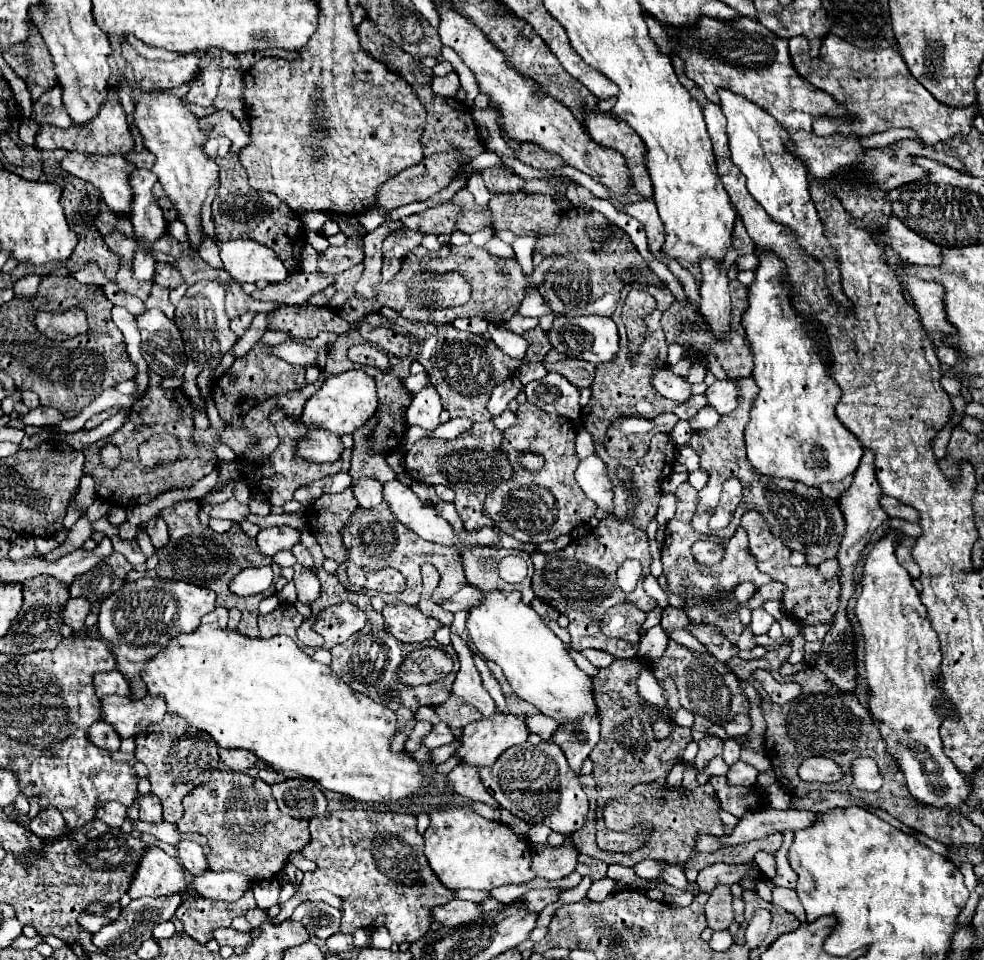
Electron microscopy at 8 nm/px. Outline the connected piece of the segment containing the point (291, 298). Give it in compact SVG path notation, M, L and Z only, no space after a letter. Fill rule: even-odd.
M297 272L297 274L291 274L283 282L275 282L263 290L255 290L251 296L257 300L269 300L275 304L291 304L293 306L293 304L305 304L309 300L309 296L325 290L331 284L335 284L333 274Z

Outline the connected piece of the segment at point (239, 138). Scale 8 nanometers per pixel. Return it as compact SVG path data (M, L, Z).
M215 112L213 116L203 118L203 126L211 128L211 134L231 138L233 152L237 154L243 146L251 144L251 136L241 128L241 124L229 112Z

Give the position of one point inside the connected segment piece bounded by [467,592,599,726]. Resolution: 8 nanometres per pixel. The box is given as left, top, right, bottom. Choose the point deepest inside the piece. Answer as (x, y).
(540, 670)

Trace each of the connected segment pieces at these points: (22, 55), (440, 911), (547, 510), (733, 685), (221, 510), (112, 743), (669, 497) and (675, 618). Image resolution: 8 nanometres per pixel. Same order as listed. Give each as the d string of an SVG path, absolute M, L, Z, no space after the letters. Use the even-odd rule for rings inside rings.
M29 26L29 38L25 40L25 46L15 46L11 50L3 50L1 54L15 74L25 80L33 102L57 84L51 54L35 26Z
M451 900L443 906L437 906L431 912L431 918L447 928L459 928L467 922L473 922L477 916L481 914L481 910L477 908L475 902L467 902L467 900Z
M529 402L519 406L519 418L521 422L517 426L511 426L503 432L501 448L513 468L513 476L507 482L501 482L491 494L487 494L485 512L505 534L517 538L519 542L541 544L555 540L561 534L571 534L573 528L595 516L597 506L593 506L593 500L583 494L573 478L579 458L575 452L575 428L571 420L557 414L545 414ZM523 448L543 448L547 464L541 472L531 474L521 470L517 454Z
M669 640L665 654L653 664L653 674L657 682L663 682L665 678L673 678L677 692L679 692L679 704L681 708L693 712L695 732L707 732L709 726L731 722L737 714L749 714L749 700L743 694L739 686L739 678L729 670L729 666L717 658L713 658L707 652L695 652L687 646L681 646L673 640ZM721 692L721 702L719 702Z
M235 498L227 500L223 504L213 504L213 508L211 508L211 518L227 518L227 520L233 520L233 522L245 520L247 514L249 514L249 508L239 504Z
M95 722L91 728L89 728L89 740L99 746L99 748L105 748L109 752L115 752L119 750L119 742L121 738L117 736L117 732L113 732L113 728L105 722Z
M663 492L661 500L659 500L659 510L657 510L657 522L661 526L665 526L673 518L675 502L677 502L677 496L673 492Z
M663 610L663 618L661 618L661 628L683 628L689 624L689 618L685 614L685 610Z

